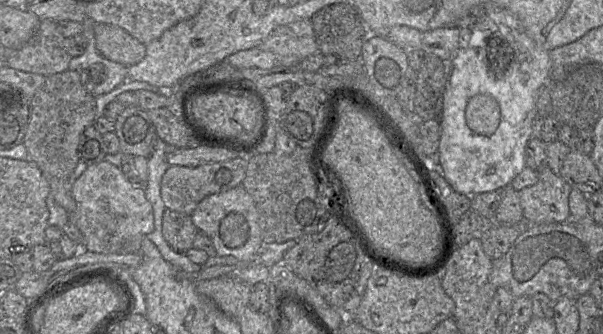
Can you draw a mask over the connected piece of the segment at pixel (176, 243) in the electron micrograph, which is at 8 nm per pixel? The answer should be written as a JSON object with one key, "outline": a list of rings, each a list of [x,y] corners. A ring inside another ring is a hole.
{"outline":[[[165,209],[162,218],[162,235],[169,246],[177,253],[186,253],[193,248],[197,233],[191,216]]]}

